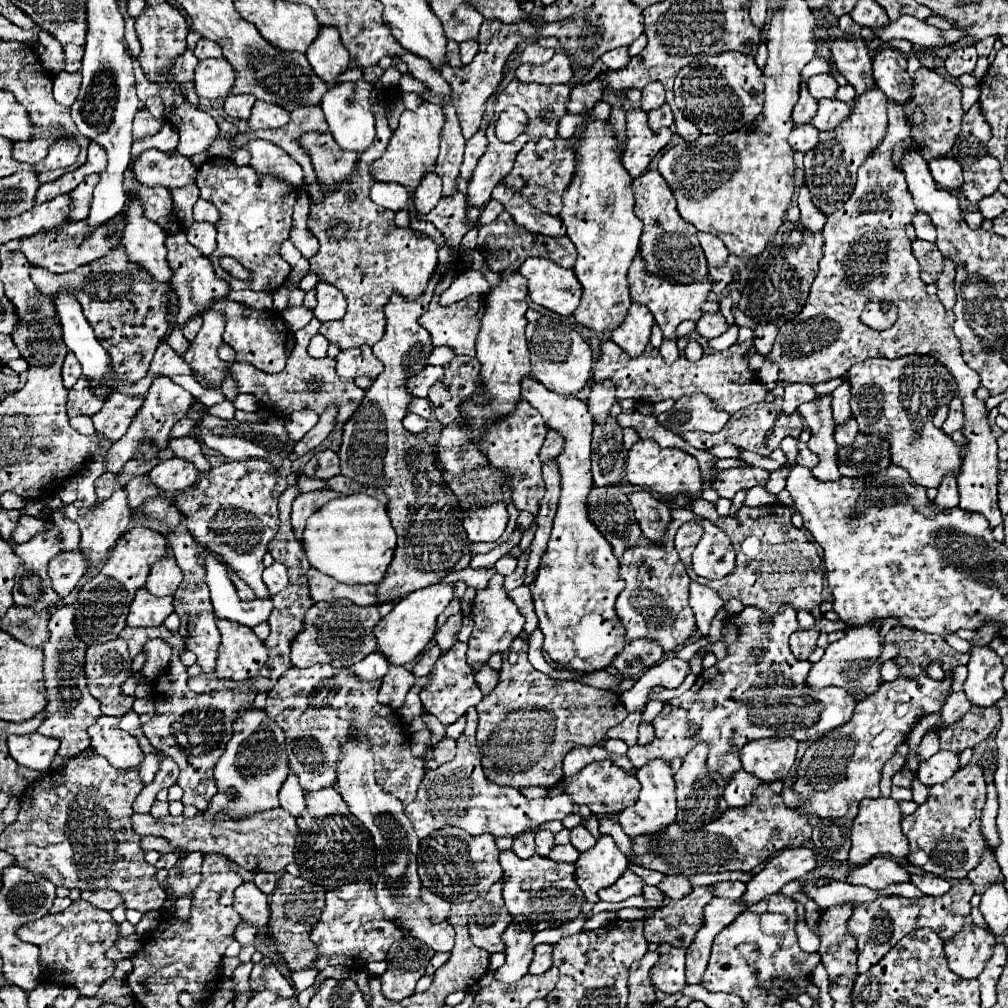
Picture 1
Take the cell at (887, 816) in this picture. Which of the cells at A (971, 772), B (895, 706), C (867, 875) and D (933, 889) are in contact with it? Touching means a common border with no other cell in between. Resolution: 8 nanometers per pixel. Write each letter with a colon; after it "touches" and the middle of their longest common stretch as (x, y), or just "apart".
A: touches (904, 836)
B: touches (860, 803)
C: touches (869, 860)
D: apart

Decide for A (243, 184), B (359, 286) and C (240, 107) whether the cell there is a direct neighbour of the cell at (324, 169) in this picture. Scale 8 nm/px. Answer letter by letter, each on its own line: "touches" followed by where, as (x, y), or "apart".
A: apart
B: touches (348, 177)
C: apart

